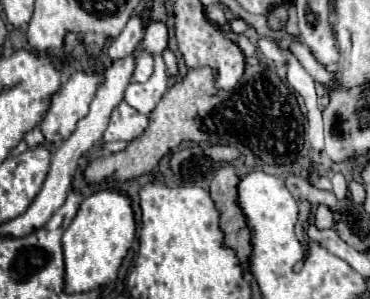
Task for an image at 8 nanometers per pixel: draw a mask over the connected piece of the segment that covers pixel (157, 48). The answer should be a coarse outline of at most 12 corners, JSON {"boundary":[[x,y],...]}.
{"boundary":[[151,22],[137,48],[161,54],[167,48],[167,28]]}

